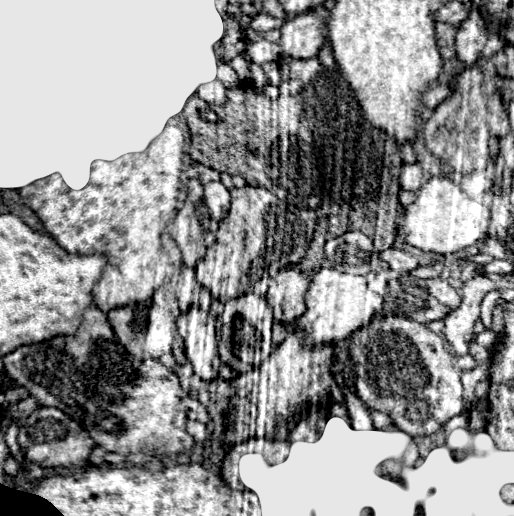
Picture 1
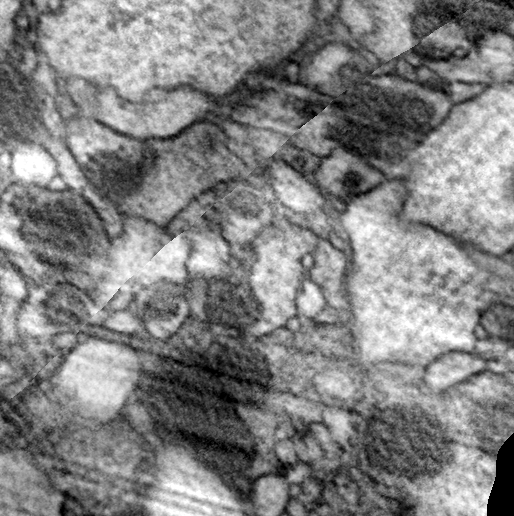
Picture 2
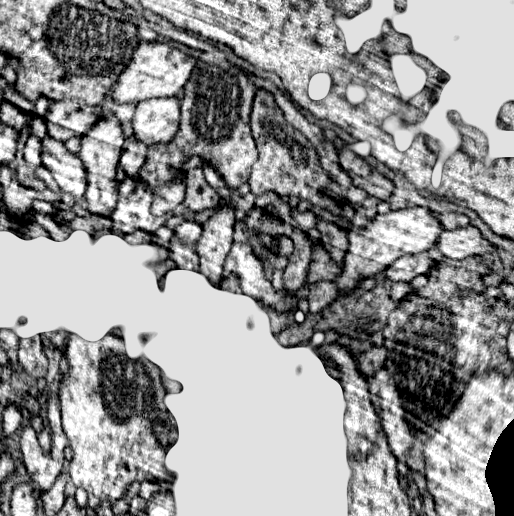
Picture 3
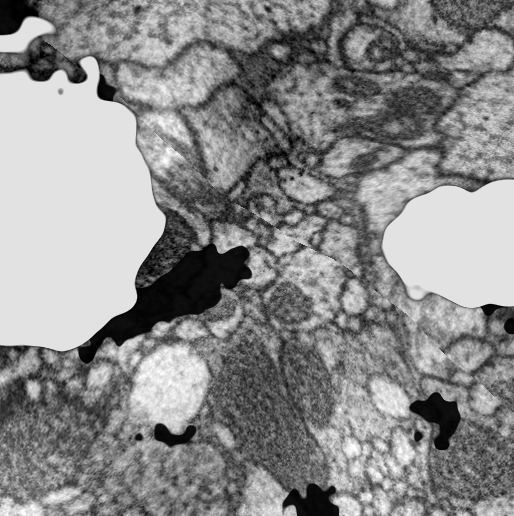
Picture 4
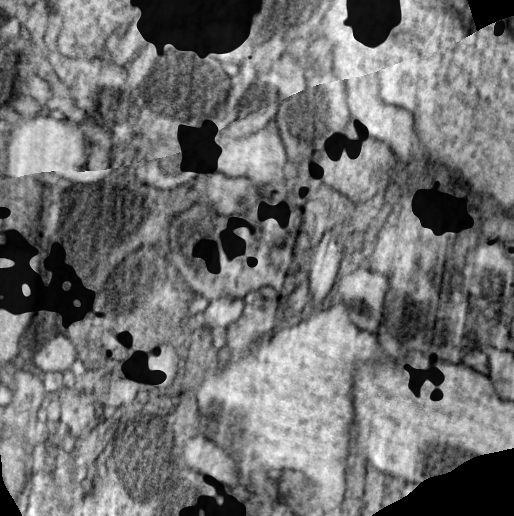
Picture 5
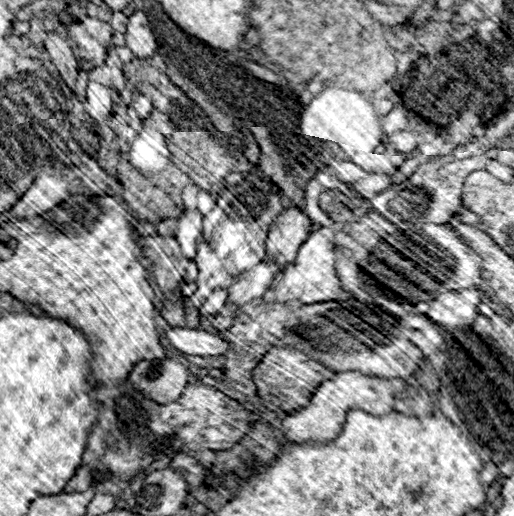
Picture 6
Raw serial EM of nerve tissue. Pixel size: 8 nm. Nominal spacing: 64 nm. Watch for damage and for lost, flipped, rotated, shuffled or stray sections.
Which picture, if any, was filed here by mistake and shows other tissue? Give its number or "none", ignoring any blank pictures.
3

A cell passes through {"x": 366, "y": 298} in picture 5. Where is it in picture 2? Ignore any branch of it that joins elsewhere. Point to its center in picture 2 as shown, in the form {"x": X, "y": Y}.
{"x": 344, "y": 174}

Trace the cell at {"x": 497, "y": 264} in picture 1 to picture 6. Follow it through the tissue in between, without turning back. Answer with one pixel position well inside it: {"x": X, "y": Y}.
{"x": 402, "y": 140}

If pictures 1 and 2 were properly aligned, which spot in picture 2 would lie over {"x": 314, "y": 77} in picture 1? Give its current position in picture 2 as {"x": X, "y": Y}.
{"x": 247, "y": 462}

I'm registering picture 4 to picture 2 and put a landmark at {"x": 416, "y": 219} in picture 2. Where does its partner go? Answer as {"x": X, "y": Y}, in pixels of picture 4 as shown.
{"x": 456, "y": 175}

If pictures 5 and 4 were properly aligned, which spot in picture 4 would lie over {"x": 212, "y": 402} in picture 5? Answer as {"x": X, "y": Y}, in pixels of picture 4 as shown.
{"x": 438, "y": 364}

